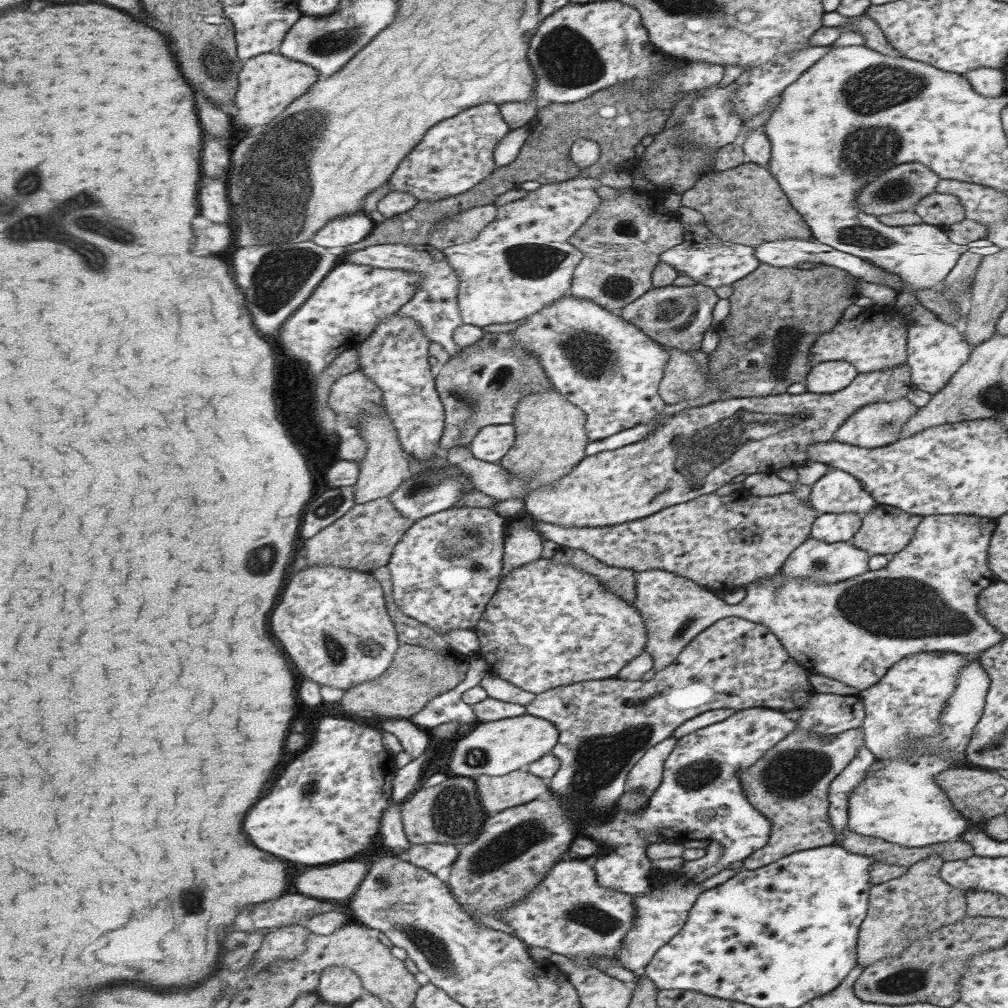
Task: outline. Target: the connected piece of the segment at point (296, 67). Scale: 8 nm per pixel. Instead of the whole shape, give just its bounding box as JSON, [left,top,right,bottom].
[233,52,319,133]

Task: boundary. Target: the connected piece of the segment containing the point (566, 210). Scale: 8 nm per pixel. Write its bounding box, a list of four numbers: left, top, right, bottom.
[445,176,602,327]

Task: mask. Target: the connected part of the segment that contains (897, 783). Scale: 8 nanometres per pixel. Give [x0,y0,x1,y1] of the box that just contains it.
[846,655,990,849]

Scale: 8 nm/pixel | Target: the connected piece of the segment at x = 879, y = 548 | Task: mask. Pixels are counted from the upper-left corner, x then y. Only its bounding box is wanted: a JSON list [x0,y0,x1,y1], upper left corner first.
[851,505,922,556]

